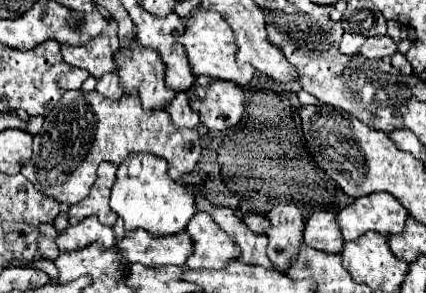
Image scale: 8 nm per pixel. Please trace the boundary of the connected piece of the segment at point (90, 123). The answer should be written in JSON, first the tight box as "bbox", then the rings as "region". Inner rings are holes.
{"bbox":[23,91,201,205],"region":[[[67,91],[59,103],[53,107],[53,111],[45,117],[41,133],[33,137],[33,157],[23,167],[23,175],[39,189],[45,197],[59,199],[61,205],[75,205],[89,193],[95,173],[101,161],[109,161],[113,165],[123,163],[131,153],[151,153],[169,163],[169,177],[179,179],[185,173],[191,173],[197,165],[197,159],[201,155],[201,143],[197,129],[175,129],[171,123],[171,117],[167,111],[143,111],[139,103],[139,95],[135,91],[131,95],[123,95],[119,101],[113,101],[97,91],[83,93],[83,91]]]}

